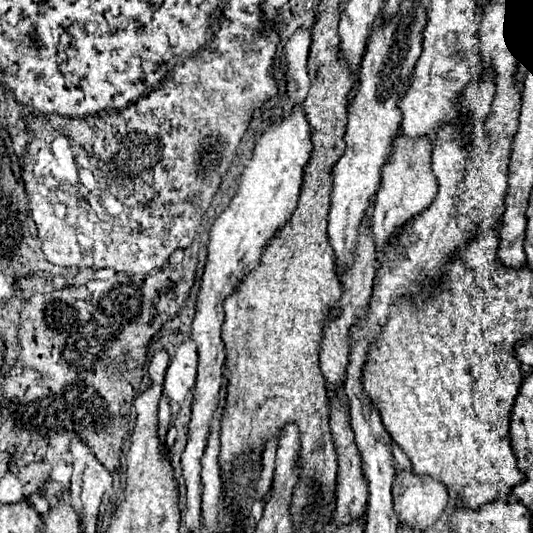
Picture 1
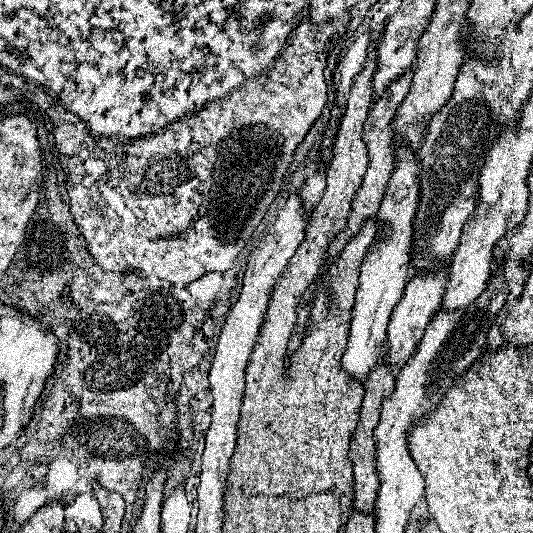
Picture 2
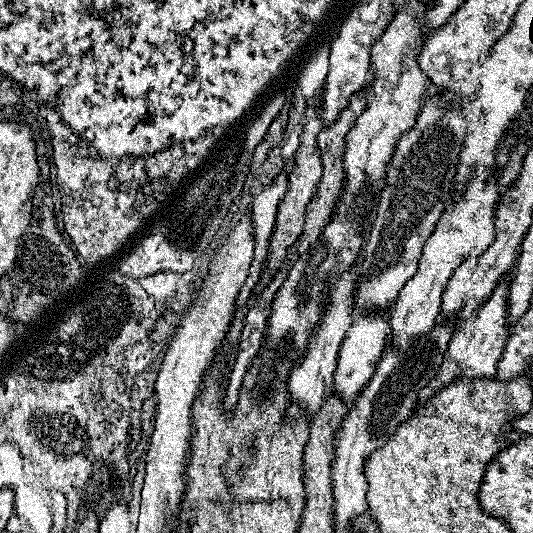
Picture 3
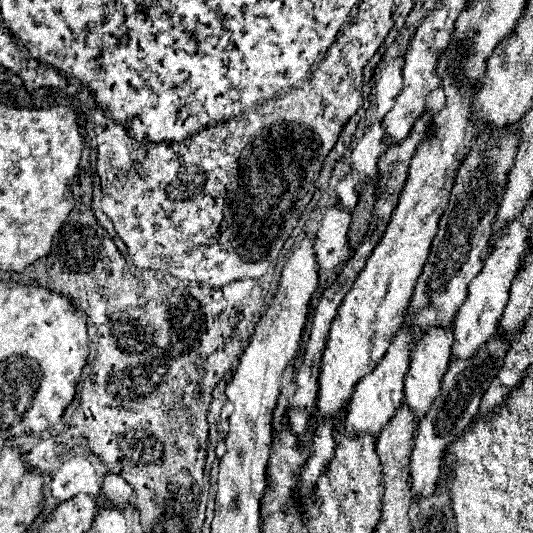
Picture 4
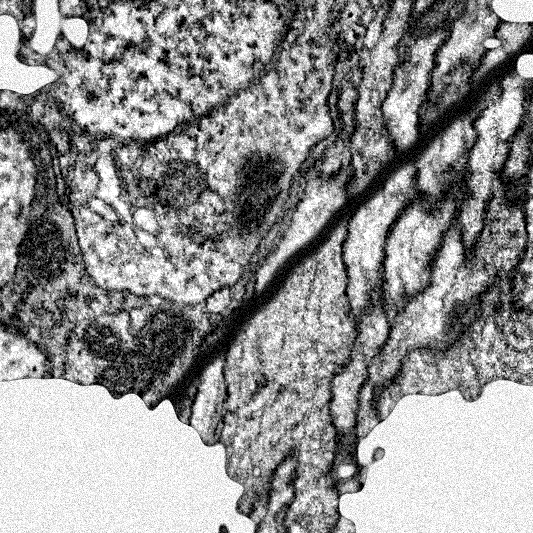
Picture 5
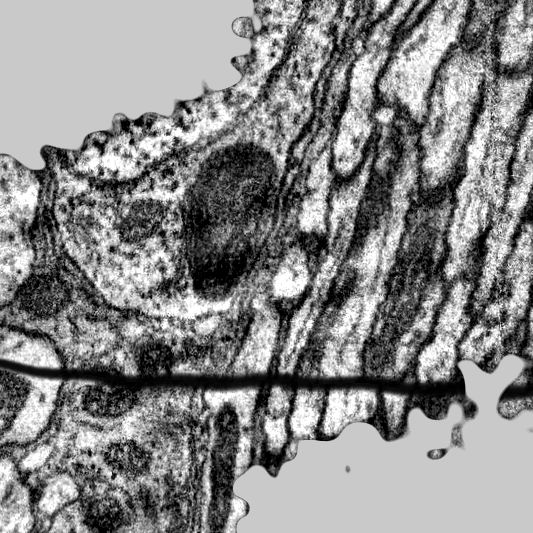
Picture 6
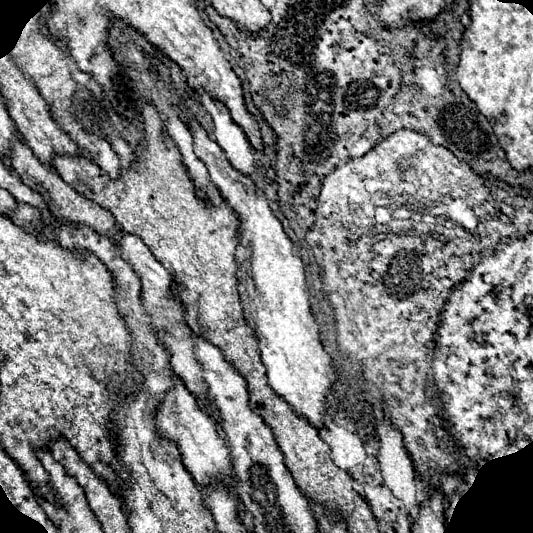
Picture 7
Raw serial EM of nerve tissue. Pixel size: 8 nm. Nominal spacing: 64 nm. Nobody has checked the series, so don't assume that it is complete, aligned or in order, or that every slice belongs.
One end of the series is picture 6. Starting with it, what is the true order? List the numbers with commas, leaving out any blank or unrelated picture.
6, 4, 3, 2, 5, 1, 7

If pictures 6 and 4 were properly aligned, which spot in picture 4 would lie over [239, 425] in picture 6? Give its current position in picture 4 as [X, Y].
[261, 425]

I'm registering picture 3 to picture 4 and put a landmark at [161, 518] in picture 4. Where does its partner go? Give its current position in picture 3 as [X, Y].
[89, 514]

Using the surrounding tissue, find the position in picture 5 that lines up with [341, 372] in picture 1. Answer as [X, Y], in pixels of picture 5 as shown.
[349, 388]

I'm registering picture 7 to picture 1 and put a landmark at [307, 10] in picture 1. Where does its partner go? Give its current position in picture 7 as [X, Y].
[367, 489]

